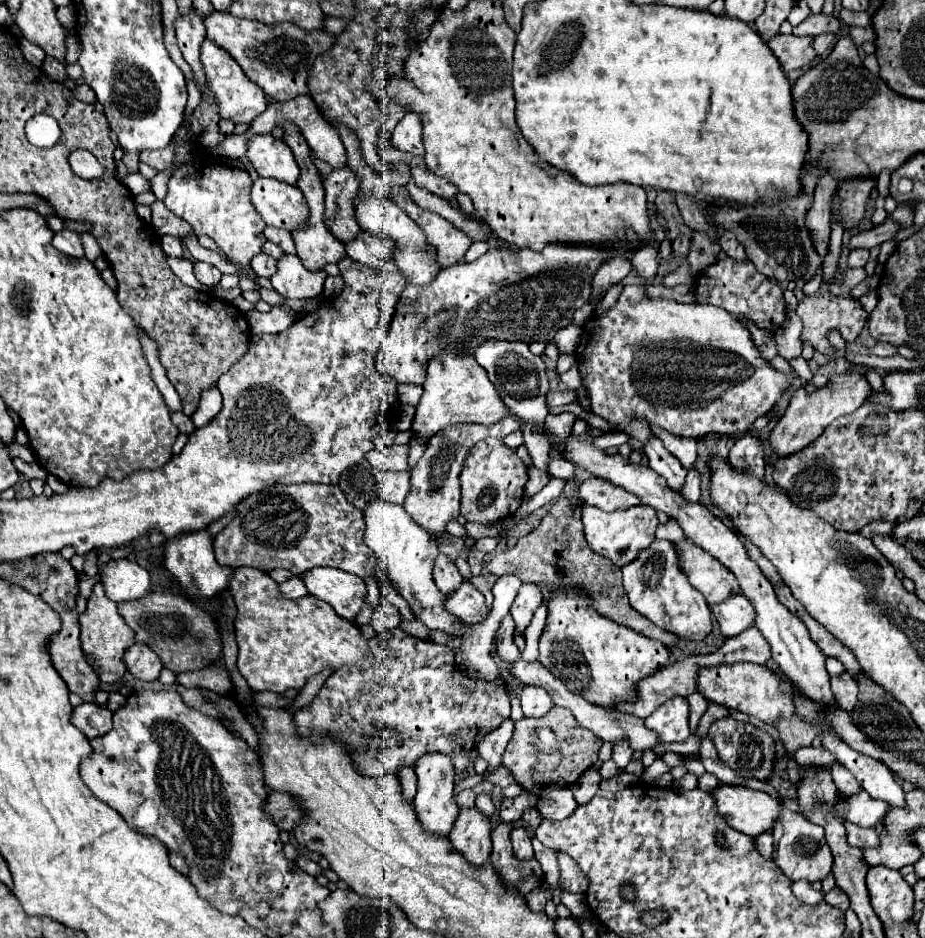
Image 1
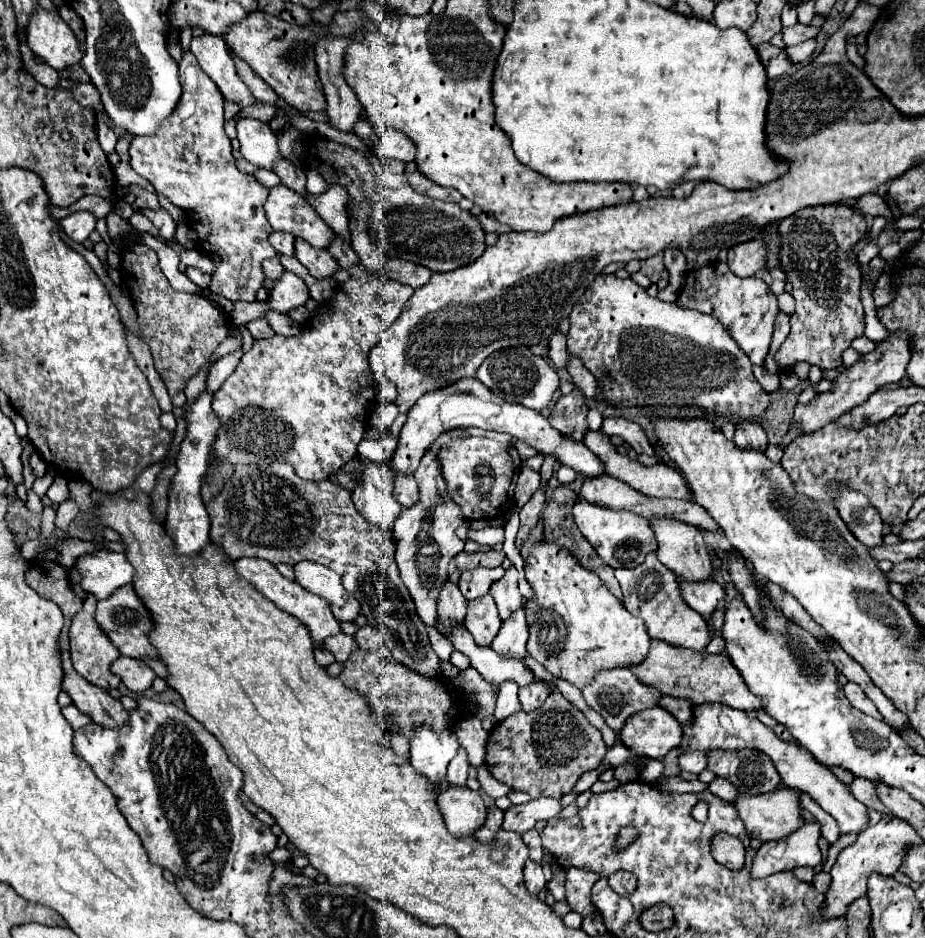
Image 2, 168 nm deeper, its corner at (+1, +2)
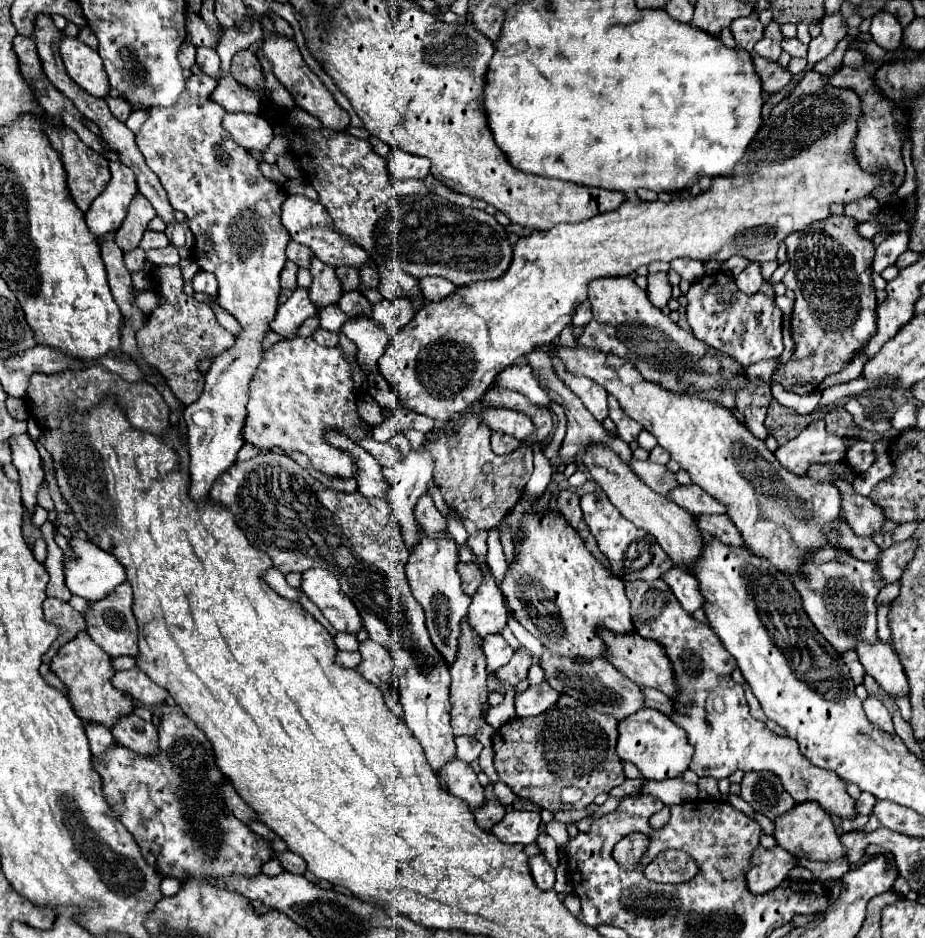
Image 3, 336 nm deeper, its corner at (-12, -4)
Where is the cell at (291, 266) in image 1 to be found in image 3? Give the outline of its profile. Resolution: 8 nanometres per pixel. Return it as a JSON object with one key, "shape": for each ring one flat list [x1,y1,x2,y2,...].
{"shape":[[296,288,294,294,278,306,278,312,276,312,276,318,272,320,270,328,280,334,282,338,294,338,296,336,296,330,300,328,300,324,314,316,318,310,312,306,310,298,308,298,308,290,304,288]]}

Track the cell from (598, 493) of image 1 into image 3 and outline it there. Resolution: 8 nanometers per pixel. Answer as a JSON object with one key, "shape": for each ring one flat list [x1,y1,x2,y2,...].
{"shape":[[702,514,698,516,698,528,702,532,708,532,712,536,716,536,720,542,728,544,728,546,744,546,742,534,738,532,738,528,730,522,728,516,710,516,710,514]]}

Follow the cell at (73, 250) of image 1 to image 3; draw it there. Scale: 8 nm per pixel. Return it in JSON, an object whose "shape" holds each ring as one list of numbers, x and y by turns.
{"shape":[[110,162,110,182,86,212,86,224,94,236,118,230,126,218,128,204,138,192,134,172,122,162]]}

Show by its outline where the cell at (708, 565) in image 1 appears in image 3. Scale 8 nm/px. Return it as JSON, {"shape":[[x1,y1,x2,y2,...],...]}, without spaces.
{"shape":[[590,442,584,448,584,452,586,452,582,458,584,468,590,472,594,482,604,490,608,500,620,510,620,514,626,520,630,520,632,524,636,524,638,528,652,534,658,540,658,544,662,546,662,550,672,558,674,564,682,564,688,568,698,558,700,548,702,548,702,534,696,528,690,512,680,508,678,504,670,502,668,498,660,498,654,490,648,490,648,486,644,486,640,482,640,478,636,478,636,474,632,474,628,464,622,462,620,456,614,450,610,450,608,446]]}

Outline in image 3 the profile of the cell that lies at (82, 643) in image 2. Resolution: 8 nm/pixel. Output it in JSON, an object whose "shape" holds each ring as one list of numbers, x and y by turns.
{"shape":[[80,632,72,642,64,644,58,650,58,654,50,662,50,670,62,680,76,714,84,722,98,722,106,728,112,728,118,722,118,718,132,714,132,708,134,708,132,696,128,696,122,690,116,690,110,684,110,678,114,676,114,670,110,666,110,656,104,654,104,650,100,650,88,638,86,632]]}

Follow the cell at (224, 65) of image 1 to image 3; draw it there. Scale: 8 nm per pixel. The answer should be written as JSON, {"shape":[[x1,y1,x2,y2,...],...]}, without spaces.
{"shape":[[196,48,196,64,214,80,220,80,220,58,214,48]]}

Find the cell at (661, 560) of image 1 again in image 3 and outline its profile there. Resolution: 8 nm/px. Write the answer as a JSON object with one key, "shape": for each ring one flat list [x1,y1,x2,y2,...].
{"shape":[[626,582,626,596,630,600,630,616,636,634,658,642,672,664,680,694,672,698,674,712,670,714,670,720,686,730,688,742,694,746,690,770,700,778,710,776,716,780,728,778,736,770,772,772,798,804,818,802,828,814,842,818,856,816,854,800,846,794,846,784,832,774,832,770,812,766,812,762,800,754,796,740,770,732,764,722,748,712,744,688,732,680,736,660,720,648,718,638,706,624,680,610,680,604,672,598,672,592,664,582]]}

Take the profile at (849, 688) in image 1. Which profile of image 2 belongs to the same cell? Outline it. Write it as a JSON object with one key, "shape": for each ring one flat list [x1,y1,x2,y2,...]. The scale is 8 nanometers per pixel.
{"shape":[[847,682,845,684,845,696,847,696,847,700,851,702,853,708,857,708,857,710,873,716,873,718,881,718,881,714,877,712,875,704,871,704,871,700,867,700,867,696,861,692,861,688,855,682]]}

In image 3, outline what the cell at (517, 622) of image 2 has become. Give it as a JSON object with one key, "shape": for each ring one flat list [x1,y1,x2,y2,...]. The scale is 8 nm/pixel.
{"shape":[[526,650,524,652,516,652,514,658,496,672,496,678,498,678,498,682,508,684,508,686,514,688,520,680,524,680,528,676,530,666,532,666,530,652,526,652]]}

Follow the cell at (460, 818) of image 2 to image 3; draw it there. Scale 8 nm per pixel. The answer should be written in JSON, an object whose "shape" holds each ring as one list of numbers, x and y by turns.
{"shape":[[452,758,448,764,444,764,436,772,448,786,448,792,466,800,470,810,476,810,476,806,482,806,484,802,484,788,480,786,476,774,472,768,458,758]]}

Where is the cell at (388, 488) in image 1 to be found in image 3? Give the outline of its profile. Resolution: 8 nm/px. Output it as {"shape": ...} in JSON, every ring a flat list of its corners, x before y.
{"shape":[[424,494,424,498,420,498,420,502,416,504,414,510,418,522,424,528,424,534,432,540,440,540,446,534,446,518,436,510,430,494]]}

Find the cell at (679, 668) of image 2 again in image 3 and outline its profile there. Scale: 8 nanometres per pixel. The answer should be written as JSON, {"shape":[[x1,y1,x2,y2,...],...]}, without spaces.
{"shape":[[600,628,598,636,604,640,606,644,606,654,604,658,616,668,620,670,626,678,630,678,632,682,636,682,638,686,650,686,656,688,660,692,664,692,666,696,672,698,672,670,668,666,668,658,664,654,664,648,656,646,656,642,648,642,644,638,640,638,636,632,630,634,616,634,612,630]]}

